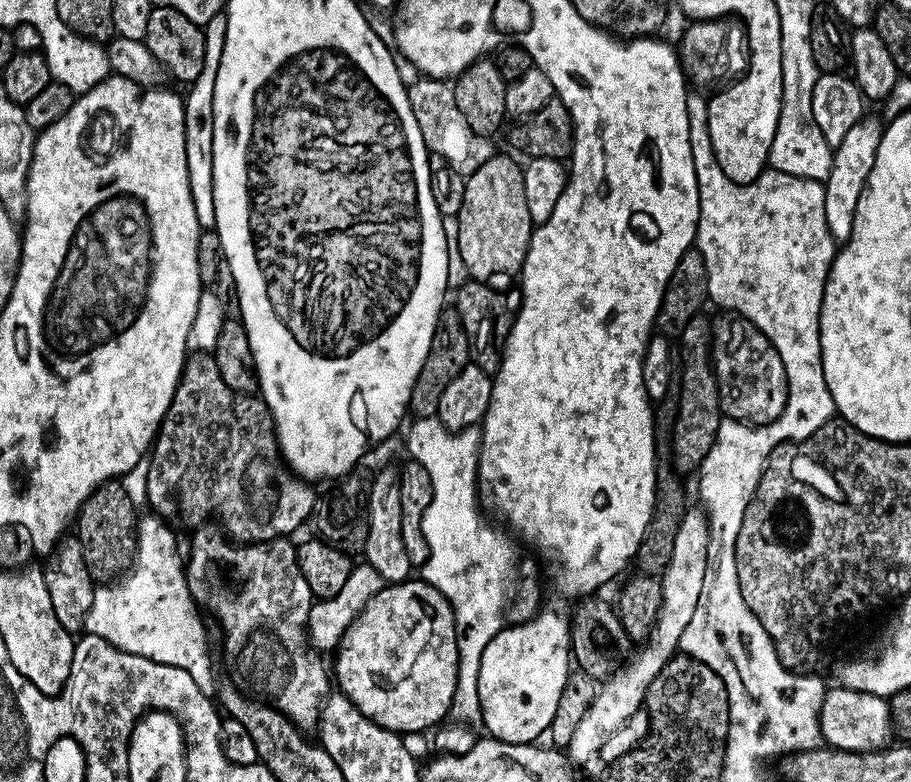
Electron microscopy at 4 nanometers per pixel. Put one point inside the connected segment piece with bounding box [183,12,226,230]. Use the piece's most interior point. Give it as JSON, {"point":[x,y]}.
{"point":[199,104]}

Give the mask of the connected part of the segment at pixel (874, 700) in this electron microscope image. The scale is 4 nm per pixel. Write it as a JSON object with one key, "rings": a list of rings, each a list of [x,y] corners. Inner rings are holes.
{"rings":[[[829,687],[820,707],[820,735],[827,747],[842,752],[881,751],[889,743],[887,740],[894,736],[888,700],[849,688]]]}

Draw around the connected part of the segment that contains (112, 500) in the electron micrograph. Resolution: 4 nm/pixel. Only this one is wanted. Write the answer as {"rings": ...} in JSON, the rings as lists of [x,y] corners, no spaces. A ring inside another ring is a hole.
{"rings":[[[109,482],[86,498],[86,502],[80,507],[80,514],[74,524],[74,532],[82,546],[82,558],[86,558],[86,570],[90,570],[93,581],[111,582],[119,580],[131,569],[132,560],[136,556],[136,522],[138,519],[138,507],[130,502],[129,495],[120,482]]]}

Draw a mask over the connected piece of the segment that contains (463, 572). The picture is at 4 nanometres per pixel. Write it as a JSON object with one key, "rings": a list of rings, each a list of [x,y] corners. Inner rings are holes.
{"rings":[[[437,415],[422,416],[411,422],[413,424],[408,432],[407,455],[426,466],[432,487],[430,506],[426,506],[426,514],[422,518],[422,534],[426,538],[428,557],[424,564],[419,565],[418,576],[441,592],[452,607],[458,638],[458,686],[454,686],[451,715],[461,725],[476,730],[484,722],[478,698],[478,669],[482,666],[482,650],[486,650],[486,646],[490,646],[490,638],[497,636],[501,628],[505,627],[506,605],[514,584],[518,555],[516,556],[516,548],[512,545],[513,537],[503,527],[500,529],[488,524],[487,518],[480,513],[476,475],[480,461],[480,432],[476,428],[453,430],[442,423]]]}

